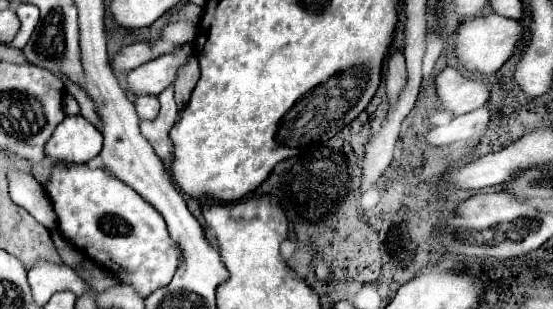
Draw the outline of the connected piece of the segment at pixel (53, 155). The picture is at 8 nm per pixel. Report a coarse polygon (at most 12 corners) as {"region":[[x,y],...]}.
{"region":[[65,117],[45,145],[45,165],[83,165],[101,151],[85,117]]}

